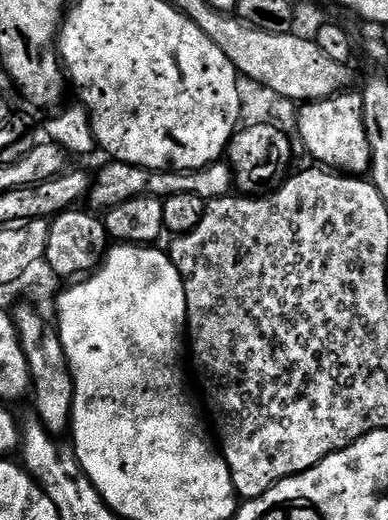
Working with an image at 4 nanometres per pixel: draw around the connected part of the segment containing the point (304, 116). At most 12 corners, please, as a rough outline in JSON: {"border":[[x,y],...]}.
{"border":[[360,92],[300,106],[314,162],[365,175],[371,143]]}

